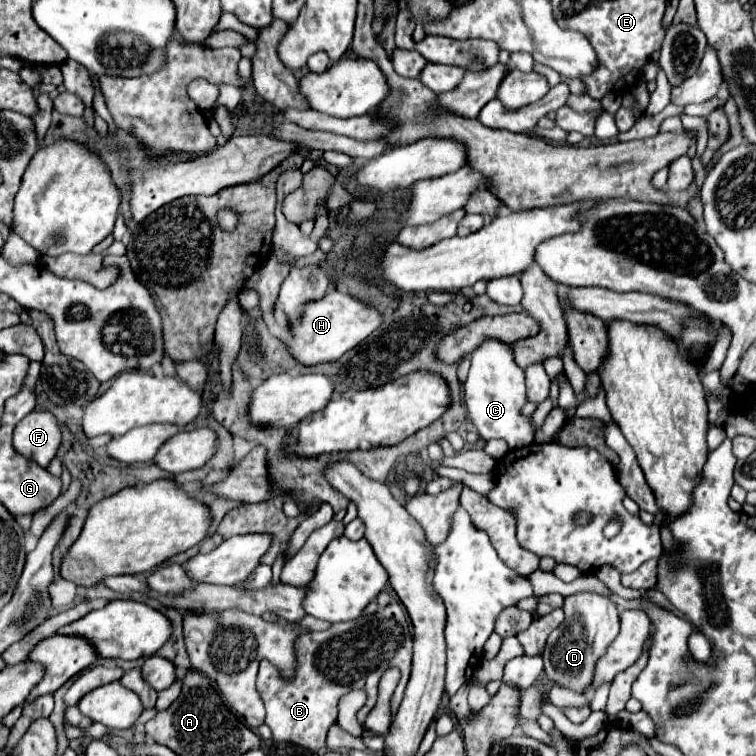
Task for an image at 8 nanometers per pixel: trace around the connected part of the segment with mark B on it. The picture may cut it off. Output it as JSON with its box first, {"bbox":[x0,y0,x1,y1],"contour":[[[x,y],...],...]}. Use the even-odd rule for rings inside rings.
{"bbox":[257,601,411,751],"contour":[[[399,601],[389,603],[373,615],[331,625],[327,631],[301,635],[297,641],[297,677],[291,683],[281,681],[279,671],[269,661],[261,661],[259,667],[257,691],[267,709],[265,723],[271,727],[273,741],[295,743],[307,751],[325,749],[327,731],[337,721],[337,703],[349,691],[349,685],[365,687],[367,703],[361,713],[369,713],[377,701],[377,685],[387,667],[401,669],[401,681],[391,699],[391,717],[395,717],[411,673],[409,615]],[[393,647],[397,649],[393,651]]]}

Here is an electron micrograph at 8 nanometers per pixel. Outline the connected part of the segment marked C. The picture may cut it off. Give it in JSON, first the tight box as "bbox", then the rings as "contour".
{"bbox":[463,339,535,449],"contour":[[[499,339],[483,341],[471,353],[471,369],[463,387],[465,387],[465,403],[469,419],[475,423],[479,435],[485,441],[505,439],[511,449],[519,449],[523,445],[533,443],[535,427],[529,419],[521,417],[521,407],[527,403],[525,373],[519,365],[515,365],[515,357],[507,343]]]}

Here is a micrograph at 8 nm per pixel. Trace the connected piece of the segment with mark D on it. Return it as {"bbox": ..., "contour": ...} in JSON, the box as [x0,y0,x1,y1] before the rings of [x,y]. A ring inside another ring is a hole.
{"bbox":[543,593,619,693],"contour":[[[577,593],[565,597],[563,611],[565,611],[565,621],[549,635],[543,651],[543,663],[545,663],[543,673],[549,681],[565,689],[585,693],[591,687],[599,657],[603,657],[607,645],[611,645],[611,641],[619,633],[619,613],[609,599],[597,593]]]}

